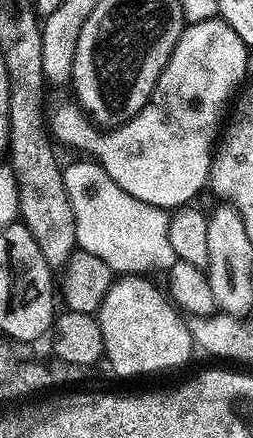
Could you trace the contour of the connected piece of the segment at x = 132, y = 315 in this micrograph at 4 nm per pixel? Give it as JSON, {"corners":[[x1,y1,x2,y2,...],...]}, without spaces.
{"corners":[[124,275,111,284,109,293,105,293,103,304,99,306,97,318,101,325,103,354,118,375,151,375,154,371,167,371,170,367,179,367,191,359,193,344,187,328,187,319,178,307,162,290,150,283,150,278,142,275]]}

